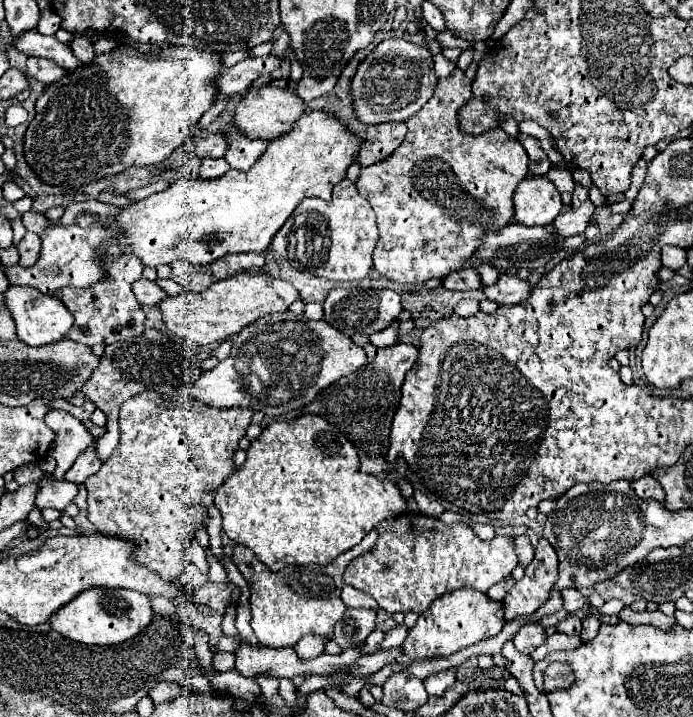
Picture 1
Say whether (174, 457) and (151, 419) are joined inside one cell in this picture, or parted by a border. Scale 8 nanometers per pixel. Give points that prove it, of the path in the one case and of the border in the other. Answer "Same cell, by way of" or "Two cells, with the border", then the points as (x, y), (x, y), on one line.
Same cell, by way of (171, 434)

